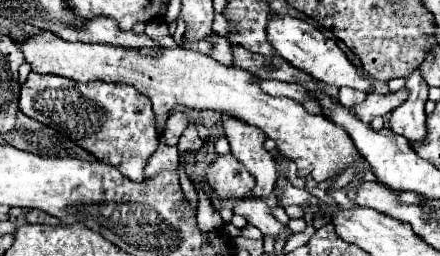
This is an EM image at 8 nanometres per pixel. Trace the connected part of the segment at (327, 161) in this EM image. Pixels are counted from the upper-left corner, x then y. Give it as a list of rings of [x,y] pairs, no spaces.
[[[52,32],[26,34],[26,40],[18,46],[24,54],[24,62],[38,74],[64,76],[76,82],[122,82],[134,86],[138,92],[152,100],[154,114],[162,116],[172,112],[176,106],[188,108],[210,108],[220,114],[236,116],[252,126],[266,132],[276,142],[278,152],[294,160],[298,168],[310,168],[310,176],[316,182],[330,180],[354,166],[358,170],[370,170],[366,160],[354,148],[354,142],[344,128],[324,118],[322,114],[310,114],[304,106],[290,98],[274,98],[262,92],[254,82],[254,76],[242,68],[228,68],[212,60],[210,56],[198,54],[188,48],[162,48],[160,56],[152,54],[152,48],[130,50],[108,44],[86,44],[86,42],[64,42]]]

